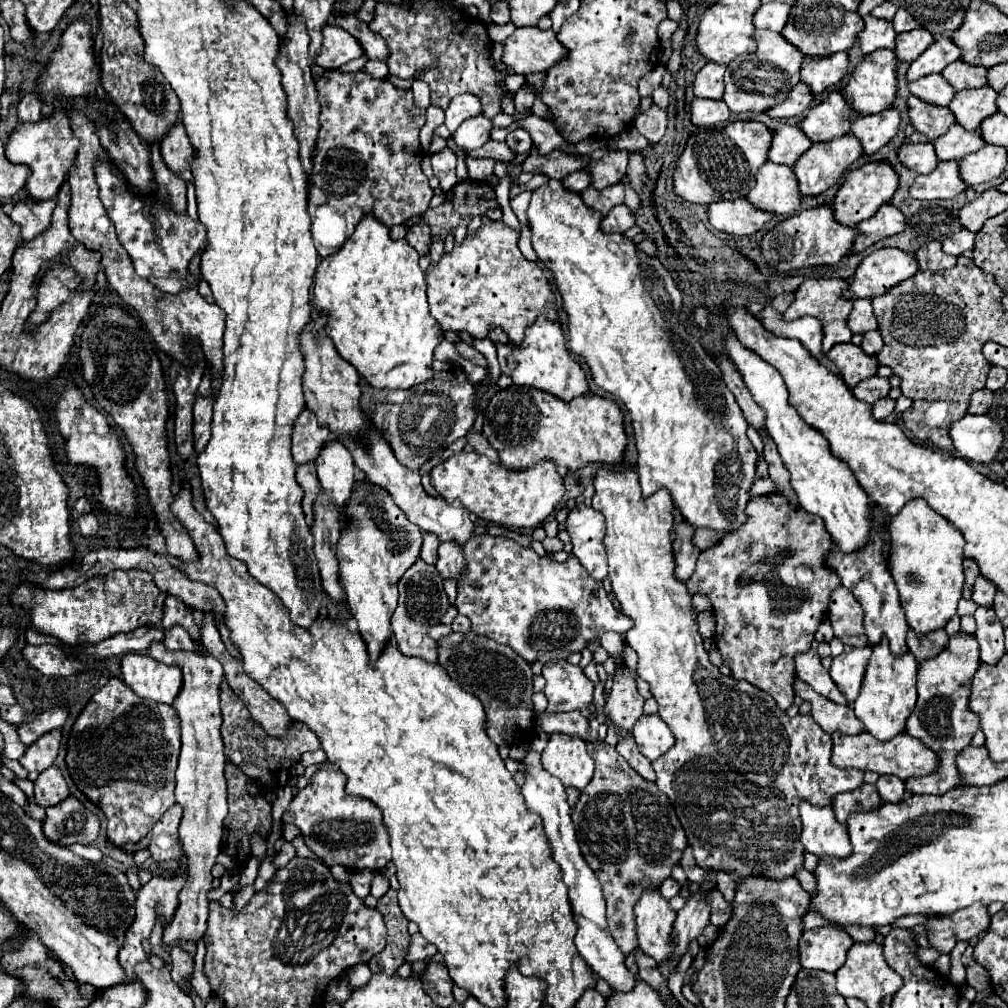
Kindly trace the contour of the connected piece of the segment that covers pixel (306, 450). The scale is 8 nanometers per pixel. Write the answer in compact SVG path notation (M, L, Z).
M303 407L301 415L297 415L295 419L291 439L291 451L295 463L313 461L319 449L327 443L327 439L331 439L331 431L327 431L327 427L319 427L317 415L309 407Z

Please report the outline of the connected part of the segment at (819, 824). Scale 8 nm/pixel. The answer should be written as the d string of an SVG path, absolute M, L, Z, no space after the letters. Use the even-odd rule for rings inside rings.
M803 801L799 803L799 813L803 821L801 843L809 853L817 857L847 857L851 853L847 827L835 819L831 807L815 807Z

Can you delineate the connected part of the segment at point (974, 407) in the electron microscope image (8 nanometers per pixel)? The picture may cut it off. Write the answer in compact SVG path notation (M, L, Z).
M989 389L975 391L975 393L971 395L969 413L987 413L991 405L993 405L993 391L989 391Z

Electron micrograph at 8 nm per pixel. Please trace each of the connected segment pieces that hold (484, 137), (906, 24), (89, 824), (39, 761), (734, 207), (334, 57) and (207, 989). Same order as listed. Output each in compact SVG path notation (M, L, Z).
M485 115L471 117L463 125L459 125L459 129L453 133L453 139L465 151L473 151L473 149L483 147L489 141L491 129L493 129L491 121Z
M899 9L897 15L895 15L895 19L893 19L893 27L895 27L897 33L903 33L903 31L913 31L913 29L917 29L921 25L907 11Z
M73 795L45 811L47 821L43 823L43 833L51 841L89 845L99 837L99 817L89 813L89 809Z
M61 729L49 731L47 735L41 735L33 745L27 747L25 755L19 759L19 763L27 771L45 771L47 767L53 765L53 761L59 755L59 745L61 745Z
M747 197L711 203L707 211L711 225L725 233L757 233L775 217L769 211L757 211L757 207L751 207Z
M335 25L323 27L323 49L317 57L317 65L321 65L323 69L333 69L361 55L363 55L363 47L353 35L347 35L347 31Z
M204 940L196 943L196 955L194 957L193 977L191 978L191 985L197 992L198 996L204 999L205 1002L210 998L212 991L208 979L203 973L204 958L206 955L206 947Z

